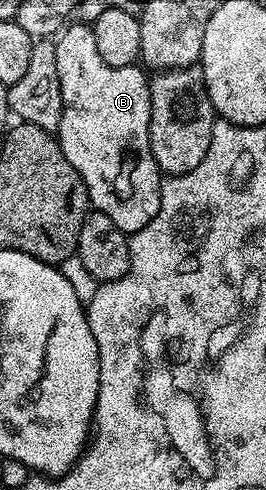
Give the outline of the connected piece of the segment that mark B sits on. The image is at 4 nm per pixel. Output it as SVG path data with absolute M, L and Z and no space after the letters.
M69 23L54 40L64 107L58 133L60 149L62 154L66 154L70 166L78 170L88 191L91 207L106 214L106 218L110 218L118 230L135 234L151 222L154 214L158 214L160 205L162 173L150 150L150 80L147 75L144 77L145 69L136 64L106 66L98 54L98 45L94 43L91 27L87 23L76 23Z

